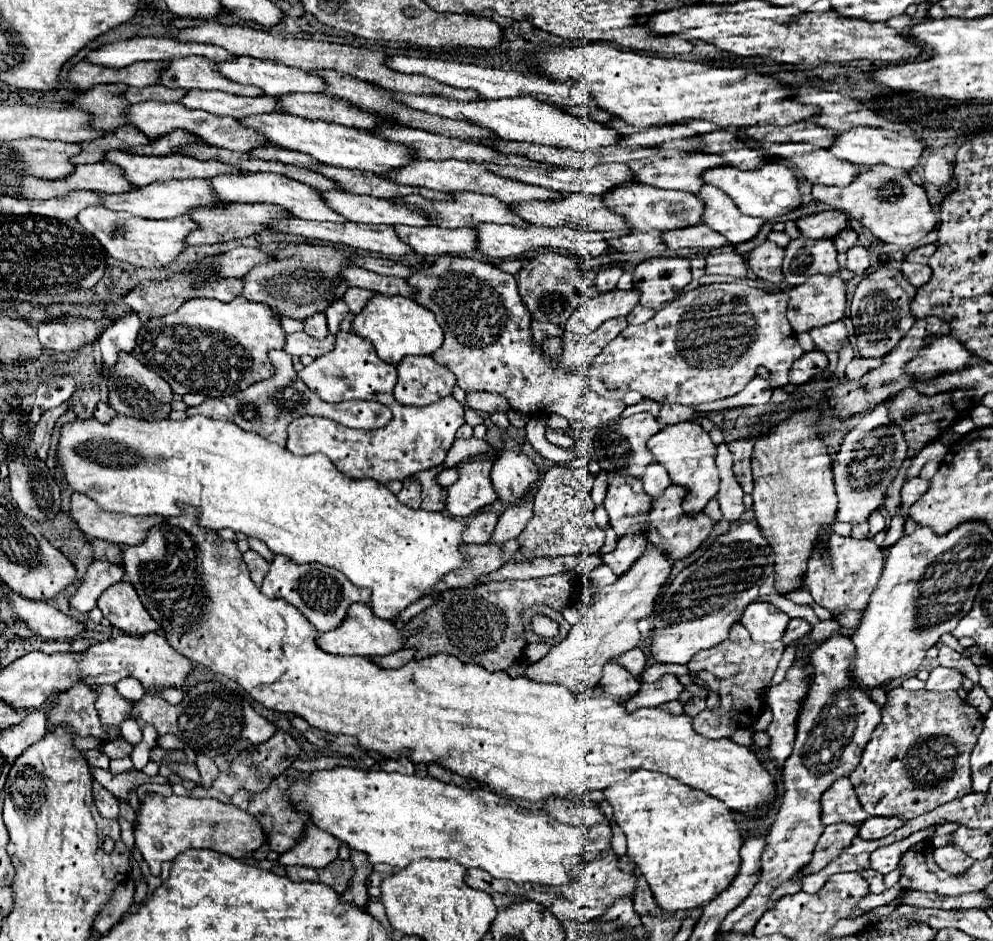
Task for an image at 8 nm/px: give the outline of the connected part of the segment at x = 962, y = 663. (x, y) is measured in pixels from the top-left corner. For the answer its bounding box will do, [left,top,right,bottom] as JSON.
[937,643,977,681]

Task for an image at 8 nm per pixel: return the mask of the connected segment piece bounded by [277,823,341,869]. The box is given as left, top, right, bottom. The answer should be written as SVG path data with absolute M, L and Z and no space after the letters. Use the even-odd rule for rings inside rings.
M309 823L303 841L299 841L293 849L281 853L277 861L283 867L305 865L305 867L321 869L337 859L339 845L341 843L337 839L333 839L333 835L327 835L325 831L321 831L319 827L313 827L313 823Z

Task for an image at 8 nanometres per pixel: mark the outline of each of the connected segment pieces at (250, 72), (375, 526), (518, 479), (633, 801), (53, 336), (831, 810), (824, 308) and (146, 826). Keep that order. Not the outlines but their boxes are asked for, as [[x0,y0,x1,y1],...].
[[217,57,325,97],[57,415,465,619],[491,441,537,503],[603,769,743,913],[29,319,105,351],[821,779,869,825],[787,275,845,333],[135,795,267,875]]

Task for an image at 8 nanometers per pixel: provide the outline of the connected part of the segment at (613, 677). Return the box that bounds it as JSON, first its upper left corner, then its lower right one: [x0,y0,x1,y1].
[599,663,641,703]

